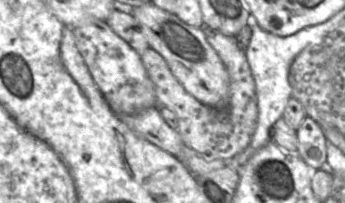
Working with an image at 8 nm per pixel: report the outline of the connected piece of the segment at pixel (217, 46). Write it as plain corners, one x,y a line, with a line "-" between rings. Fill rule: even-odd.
204,30
206,37
225,65
229,79
228,102
222,107
211,107
189,94
172,74
165,59
152,48
140,54
142,63
153,82
157,106
172,110
177,119
177,131
183,143
204,158
231,160
250,144
258,120
258,102
255,81
247,60
246,52
241,50
233,37
213,30

